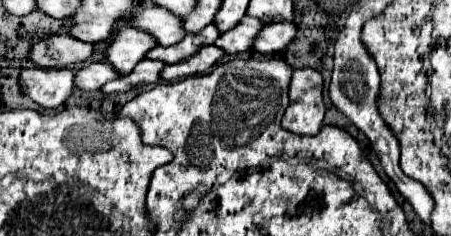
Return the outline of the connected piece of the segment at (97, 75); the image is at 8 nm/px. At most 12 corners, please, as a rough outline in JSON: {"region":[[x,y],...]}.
{"region":[[109,65],[75,71],[75,89],[97,91],[117,77]]}

